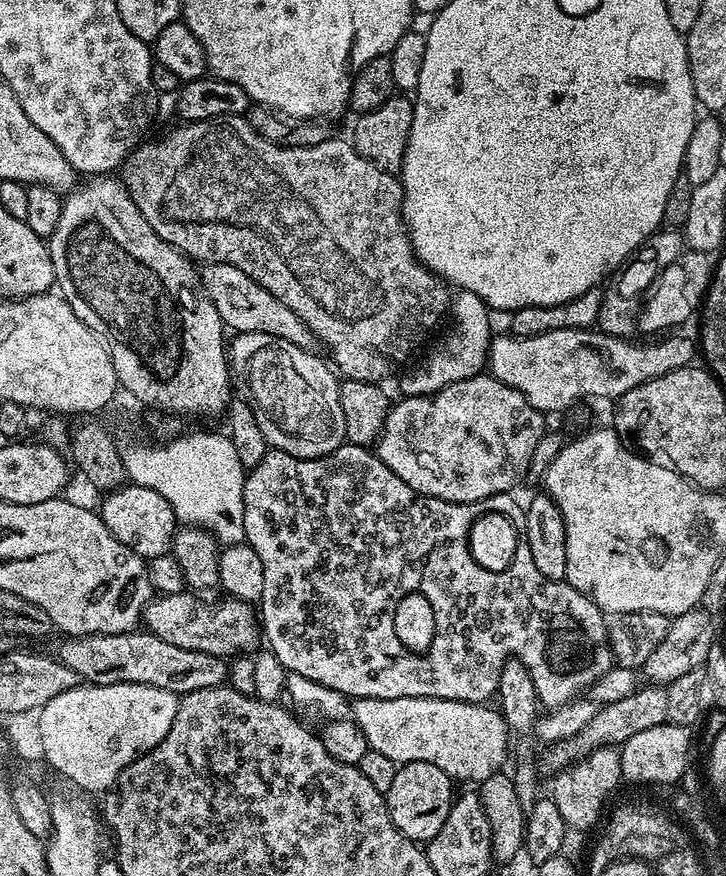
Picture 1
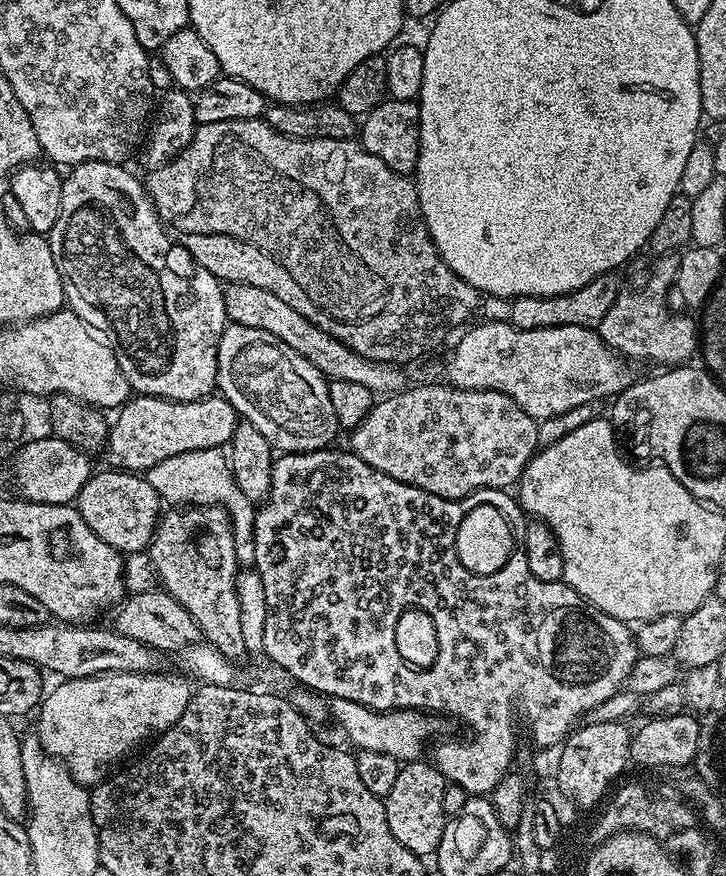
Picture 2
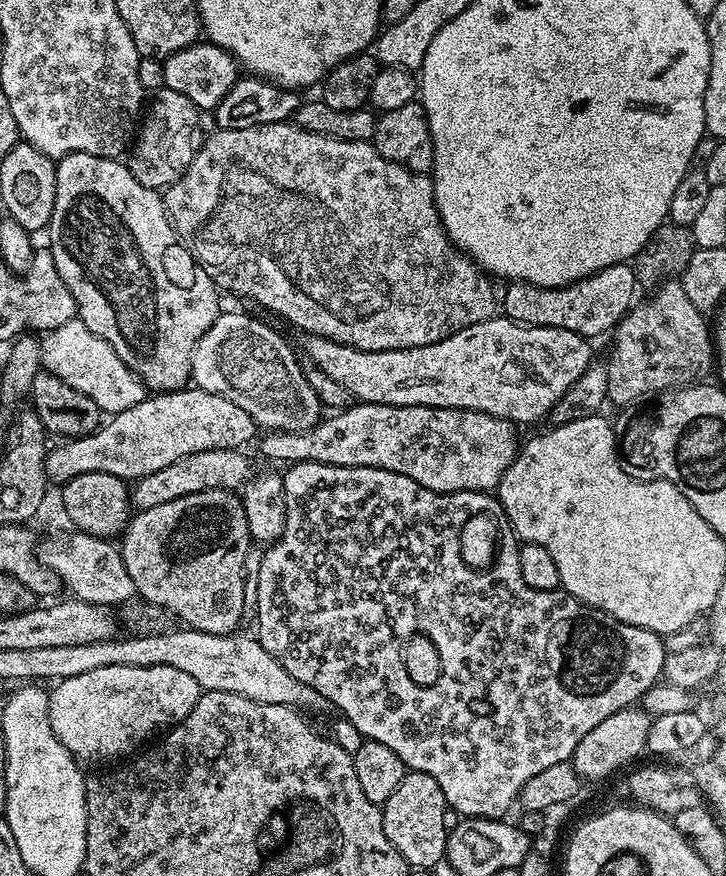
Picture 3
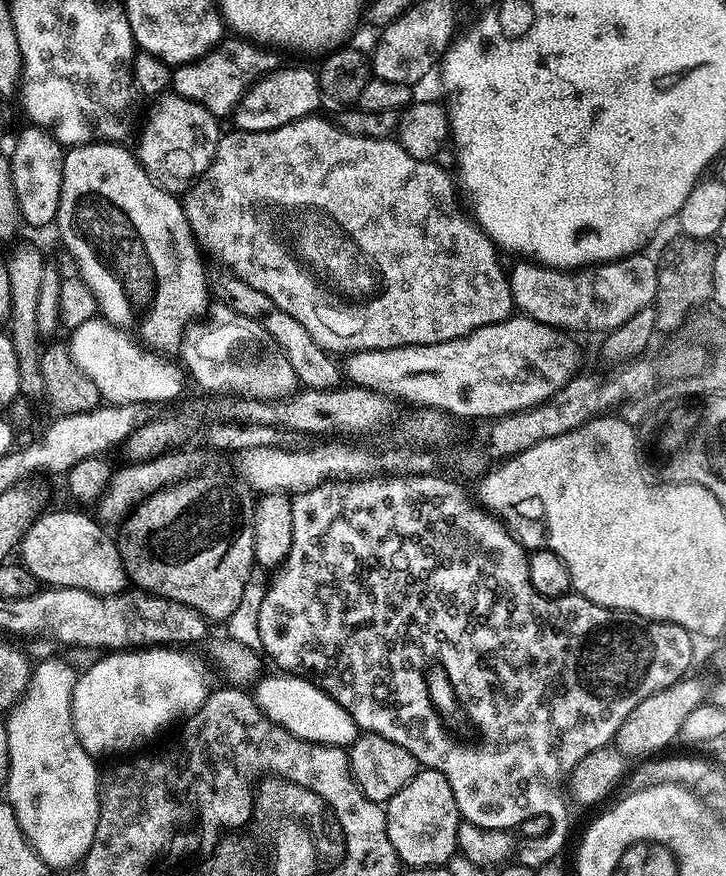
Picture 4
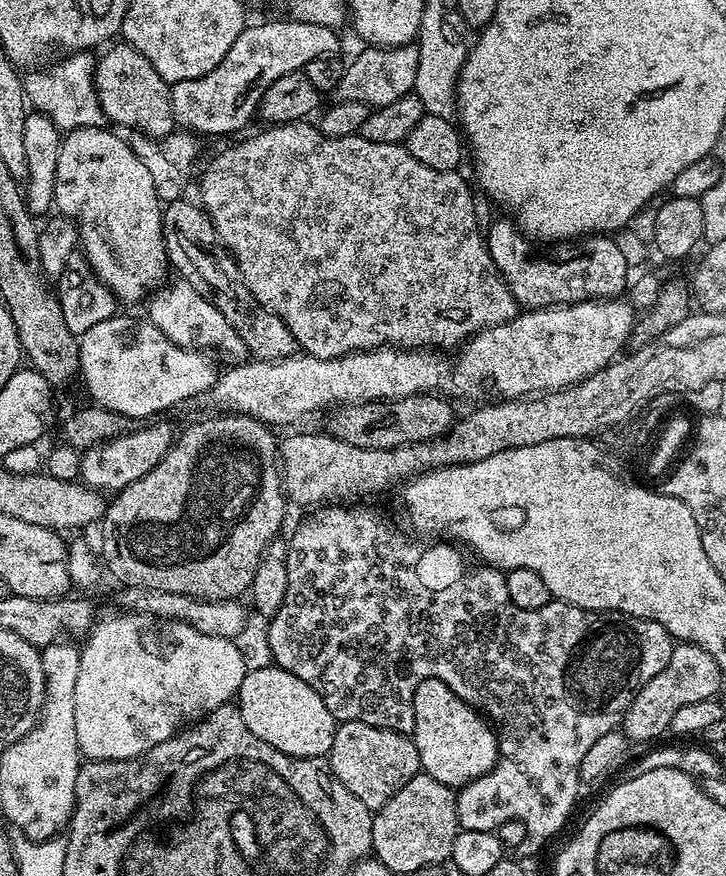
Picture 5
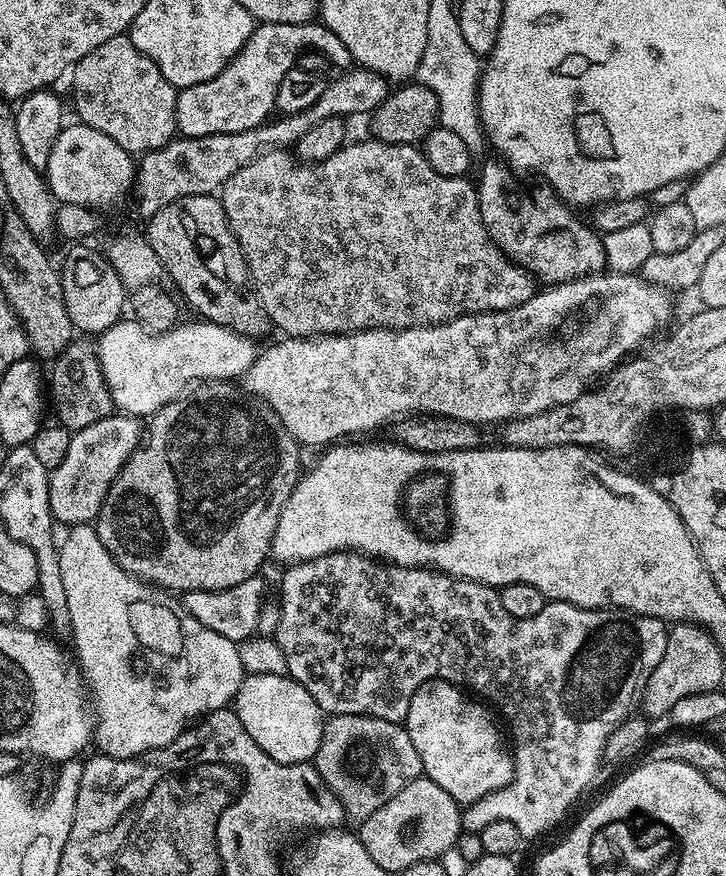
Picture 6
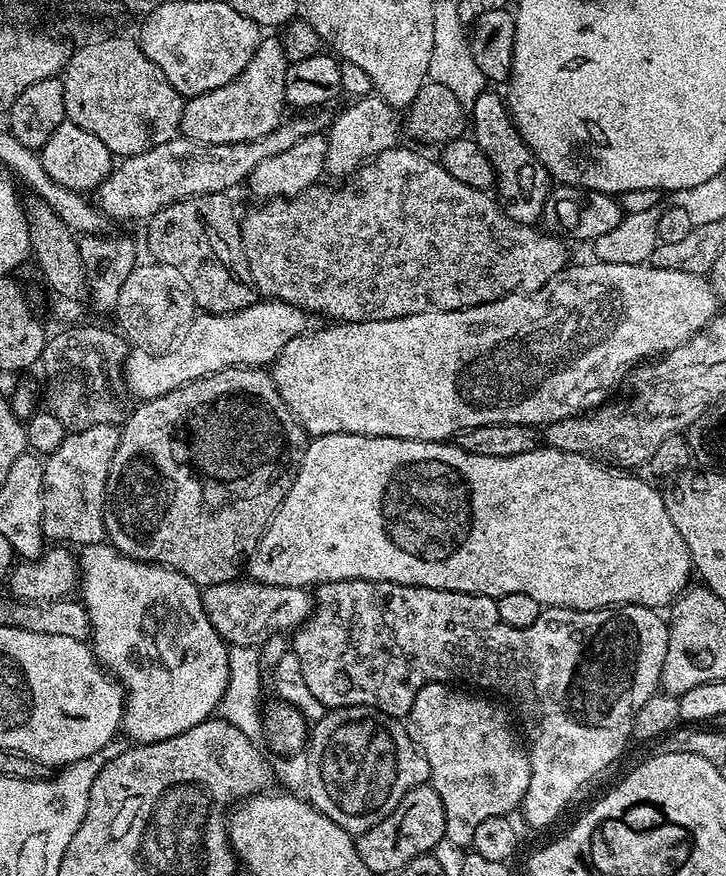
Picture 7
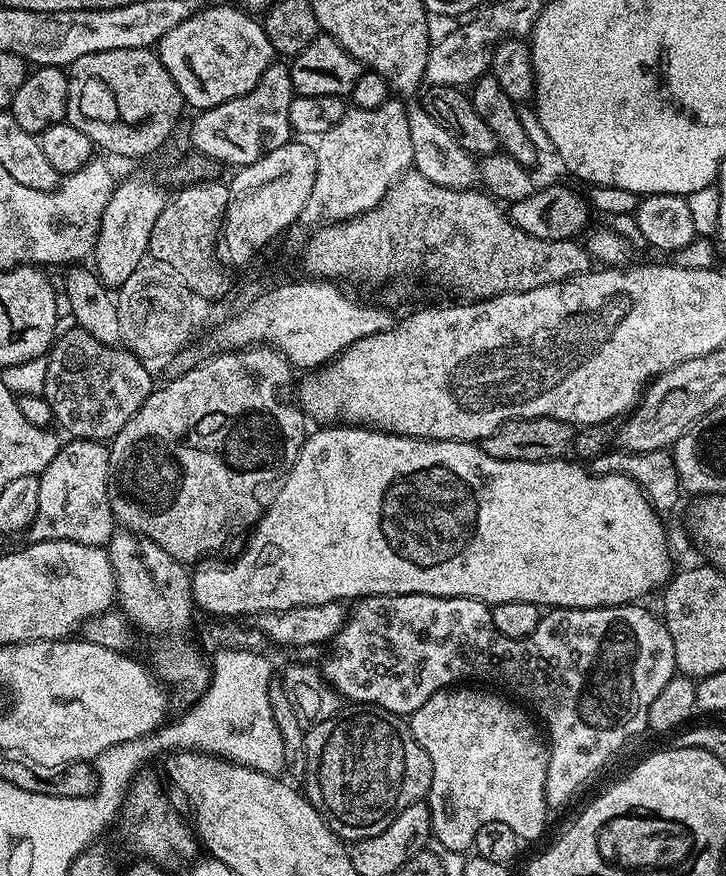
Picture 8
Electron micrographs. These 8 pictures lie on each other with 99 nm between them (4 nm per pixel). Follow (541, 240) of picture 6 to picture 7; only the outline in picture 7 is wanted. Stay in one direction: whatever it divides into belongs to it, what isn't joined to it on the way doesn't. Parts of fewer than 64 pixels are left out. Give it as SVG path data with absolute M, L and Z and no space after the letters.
M485 90L478 94L470 105L470 135L478 142L486 158L490 158L490 166L494 166L494 196L504 215L519 224L535 225L543 217L546 198L554 187L554 181L530 146L520 137L520 131L508 115L508 105L501 93L499 96L492 90Z

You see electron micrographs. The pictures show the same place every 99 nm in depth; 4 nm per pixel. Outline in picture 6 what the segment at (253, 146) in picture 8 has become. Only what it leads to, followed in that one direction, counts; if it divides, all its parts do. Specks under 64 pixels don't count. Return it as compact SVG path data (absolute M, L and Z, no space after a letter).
M257 23L250 38L246 38L246 46L238 50L236 57L217 76L177 91L177 133L184 138L234 134L265 123L276 112L278 82L286 78L290 69L297 67L297 60L302 53L309 50L320 52L333 69L338 70L341 64L353 67L352 55L350 50L346 50L342 38L338 38L334 30L330 30L322 23Z

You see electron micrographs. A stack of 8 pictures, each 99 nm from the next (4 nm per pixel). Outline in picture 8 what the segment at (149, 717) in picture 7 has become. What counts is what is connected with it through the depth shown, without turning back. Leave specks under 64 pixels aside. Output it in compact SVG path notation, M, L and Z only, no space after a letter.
M117 530L112 534L112 540L106 546L112 578L116 581L116 600L119 611L123 612L133 628L144 632L148 636L156 636L156 645L152 648L150 667L165 685L177 688L184 696L199 697L200 693L208 689L210 683L210 664L205 653L195 643L188 641L188 631L192 628L192 577L189 569L181 561L175 560L162 546L155 544L150 538L139 536L137 532Z

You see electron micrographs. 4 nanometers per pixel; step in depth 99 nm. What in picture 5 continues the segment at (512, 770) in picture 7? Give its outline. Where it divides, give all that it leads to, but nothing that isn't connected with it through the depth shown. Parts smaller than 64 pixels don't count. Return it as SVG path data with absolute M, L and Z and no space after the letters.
M436 677L423 681L414 690L414 730L410 735L418 750L423 775L453 790L486 775L497 760L497 736L493 725Z

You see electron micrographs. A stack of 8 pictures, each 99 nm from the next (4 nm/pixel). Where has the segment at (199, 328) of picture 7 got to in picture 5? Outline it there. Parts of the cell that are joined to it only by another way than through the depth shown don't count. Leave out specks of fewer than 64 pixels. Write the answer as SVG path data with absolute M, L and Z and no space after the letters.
M113 314L110 318L106 318L106 322L98 322L97 324L92 324L87 330L85 330L79 337L80 341L80 371L79 375L84 376L84 384L88 387L88 392L93 396L95 403L99 407L105 408L108 412L116 412L119 416L125 418L131 418L133 416L136 422L143 421L145 418L156 418L159 412L164 412L167 408L172 408L175 404L180 404L183 400L188 400L191 396L196 396L199 394L206 394L214 386L218 375L218 368L212 365L213 357L211 355L205 354L203 351L197 350L195 348L183 348L178 346L174 342L170 342L166 338L166 334L162 334L162 330L158 330L152 325L147 319L141 318L141 320L135 320L132 316L120 316L120 314Z

